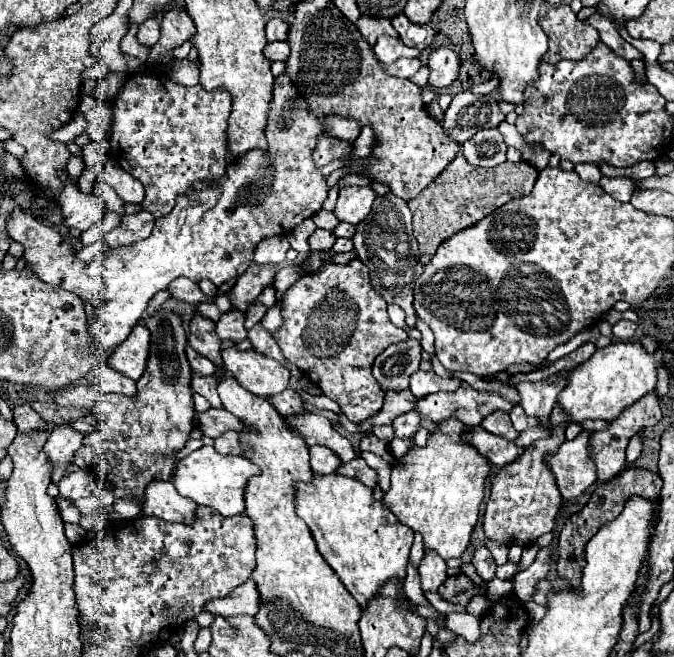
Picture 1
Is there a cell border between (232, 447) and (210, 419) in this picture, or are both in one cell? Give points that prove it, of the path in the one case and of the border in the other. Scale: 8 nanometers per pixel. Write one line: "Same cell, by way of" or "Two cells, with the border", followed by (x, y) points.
Two cells, with the border (215, 439), (217, 439), (219, 436), (222, 436), (226, 431), (238, 432)

